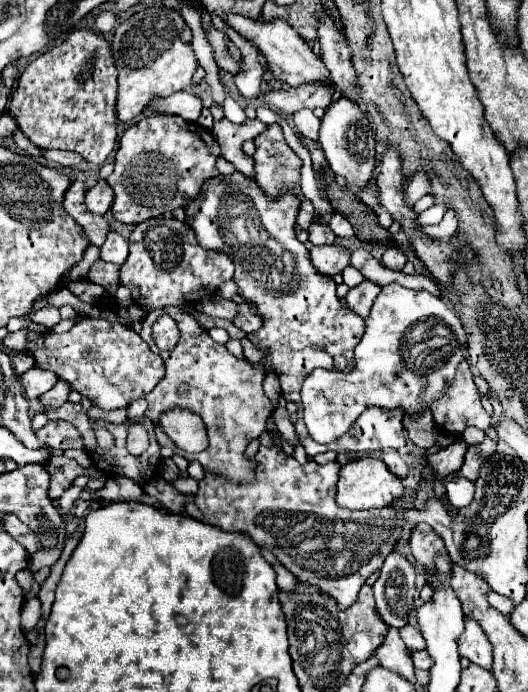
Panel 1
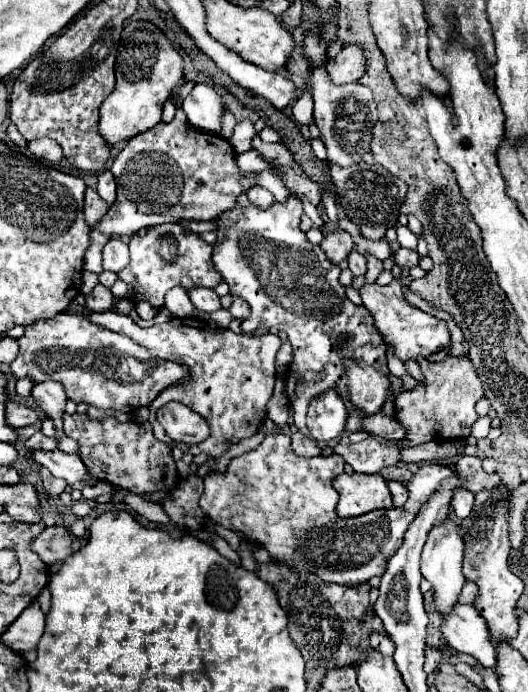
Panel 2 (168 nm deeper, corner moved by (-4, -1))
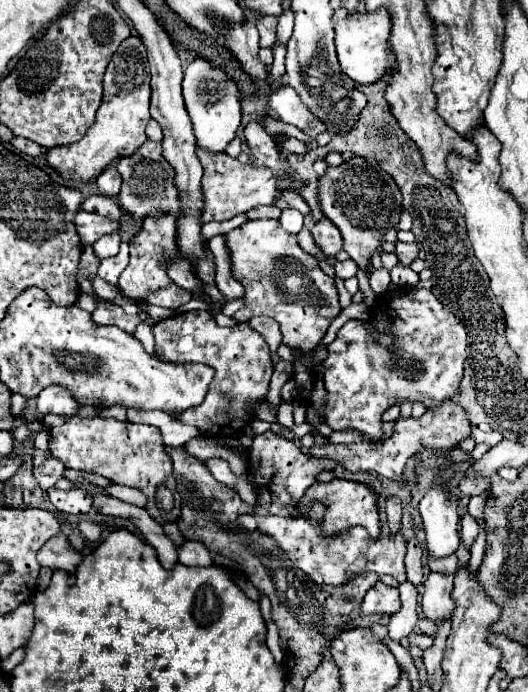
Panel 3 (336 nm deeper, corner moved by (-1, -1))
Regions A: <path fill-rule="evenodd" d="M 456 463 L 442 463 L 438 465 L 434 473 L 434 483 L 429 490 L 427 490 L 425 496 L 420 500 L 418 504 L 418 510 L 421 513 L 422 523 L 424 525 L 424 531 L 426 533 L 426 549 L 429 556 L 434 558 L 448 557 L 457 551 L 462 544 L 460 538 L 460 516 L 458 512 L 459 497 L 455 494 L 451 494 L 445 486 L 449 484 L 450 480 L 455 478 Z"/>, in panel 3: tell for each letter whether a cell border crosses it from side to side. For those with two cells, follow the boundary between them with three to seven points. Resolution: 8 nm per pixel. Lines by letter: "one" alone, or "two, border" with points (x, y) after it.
A: one

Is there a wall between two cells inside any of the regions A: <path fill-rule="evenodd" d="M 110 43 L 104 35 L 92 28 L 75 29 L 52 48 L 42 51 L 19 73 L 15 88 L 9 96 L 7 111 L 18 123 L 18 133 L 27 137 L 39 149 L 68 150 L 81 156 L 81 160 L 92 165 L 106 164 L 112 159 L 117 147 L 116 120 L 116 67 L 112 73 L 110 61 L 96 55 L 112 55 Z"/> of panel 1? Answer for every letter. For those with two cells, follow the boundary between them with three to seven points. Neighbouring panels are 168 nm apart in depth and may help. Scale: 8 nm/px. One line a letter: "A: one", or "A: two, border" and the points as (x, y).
A: one

